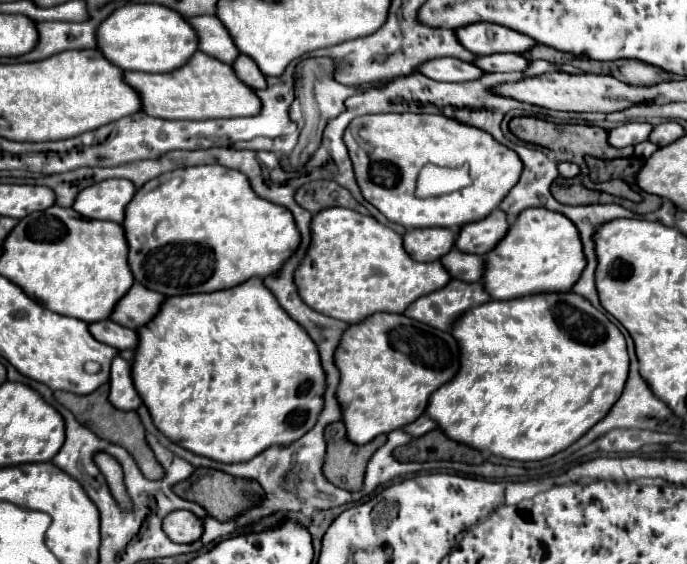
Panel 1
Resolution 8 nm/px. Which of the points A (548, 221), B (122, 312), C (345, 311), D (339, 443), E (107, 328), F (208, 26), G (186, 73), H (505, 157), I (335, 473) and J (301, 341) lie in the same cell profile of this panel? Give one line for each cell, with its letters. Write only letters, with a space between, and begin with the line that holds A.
A
B
C
D I
E
F
G
H
J

